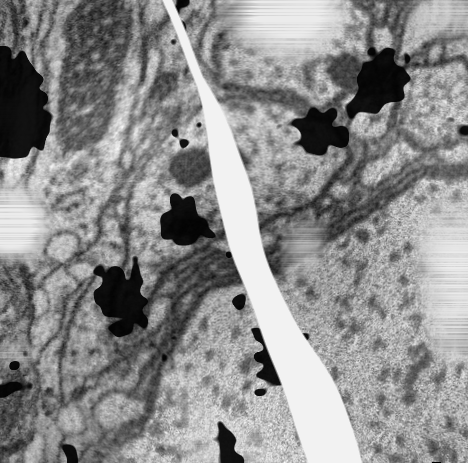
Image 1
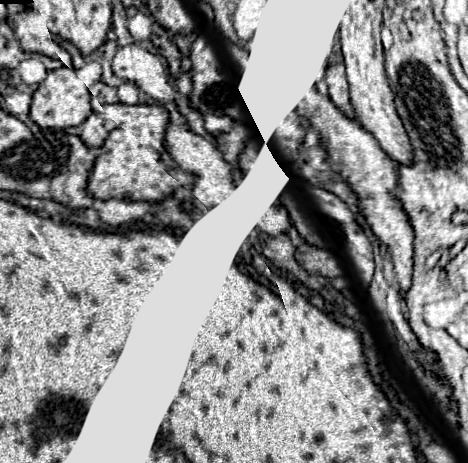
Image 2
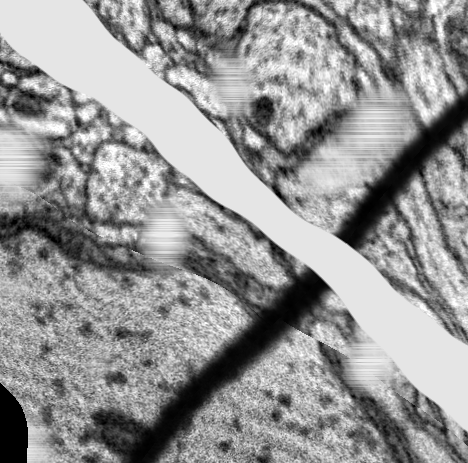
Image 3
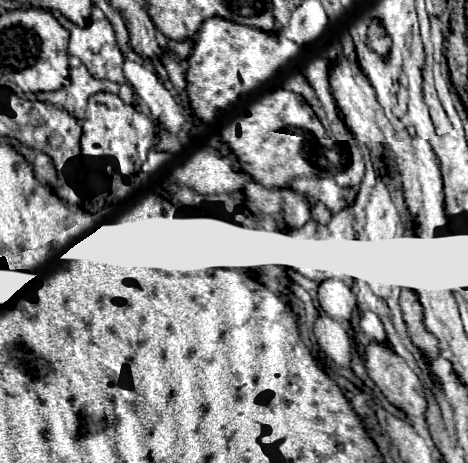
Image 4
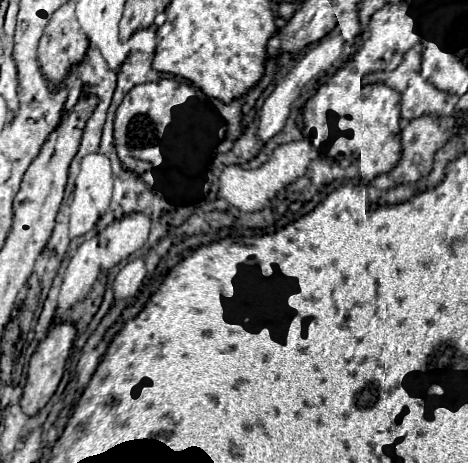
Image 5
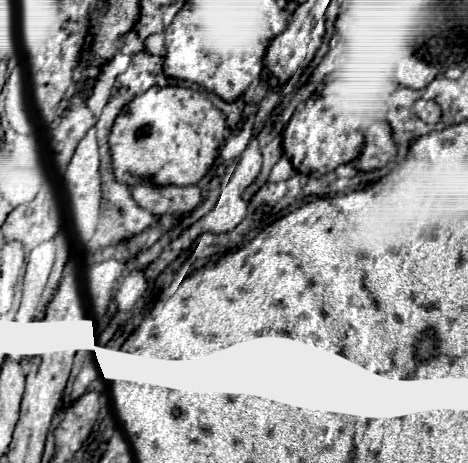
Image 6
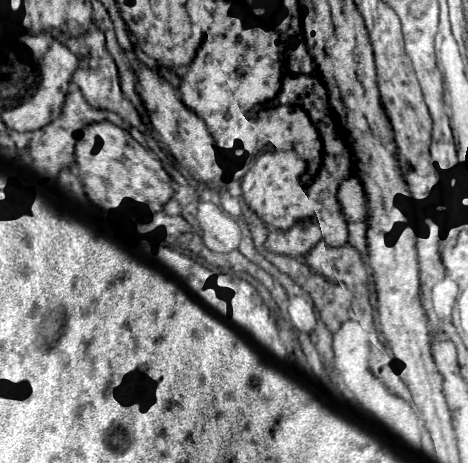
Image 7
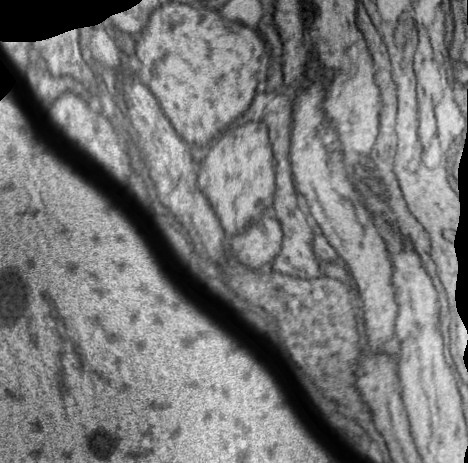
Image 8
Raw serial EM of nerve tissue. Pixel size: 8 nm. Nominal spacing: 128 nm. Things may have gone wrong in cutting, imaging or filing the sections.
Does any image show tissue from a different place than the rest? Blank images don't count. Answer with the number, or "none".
none

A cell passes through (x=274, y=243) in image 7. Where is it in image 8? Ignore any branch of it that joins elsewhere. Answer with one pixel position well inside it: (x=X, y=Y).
(x=260, y=244)

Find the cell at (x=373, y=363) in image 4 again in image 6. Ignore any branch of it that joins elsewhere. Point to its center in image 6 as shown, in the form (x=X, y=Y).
(x=72, y=432)

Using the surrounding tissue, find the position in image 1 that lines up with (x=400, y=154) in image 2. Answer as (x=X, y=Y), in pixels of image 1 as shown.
(x=132, y=84)

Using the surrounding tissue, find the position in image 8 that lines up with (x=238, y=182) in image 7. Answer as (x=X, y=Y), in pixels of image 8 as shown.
(x=195, y=177)

